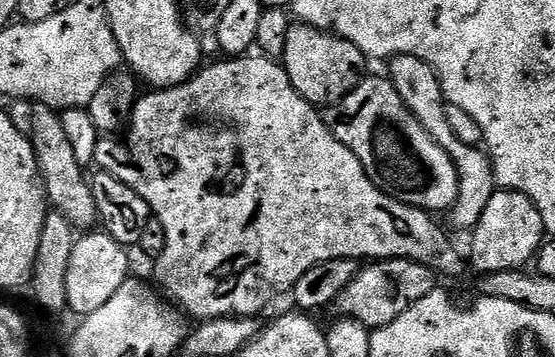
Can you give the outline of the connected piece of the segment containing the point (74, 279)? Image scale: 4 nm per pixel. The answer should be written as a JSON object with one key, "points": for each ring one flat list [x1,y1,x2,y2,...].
{"points":[[90,231,79,236,72,247,67,271,67,306,69,312,85,315,100,311,122,284,131,276,130,257,127,246,112,239,105,231]]}

